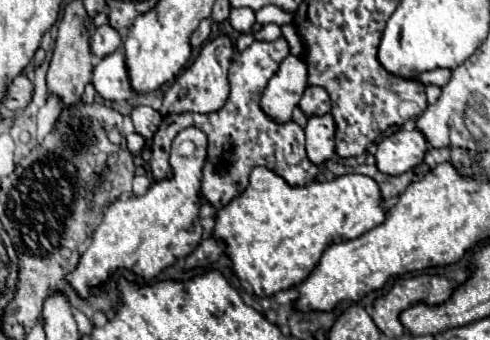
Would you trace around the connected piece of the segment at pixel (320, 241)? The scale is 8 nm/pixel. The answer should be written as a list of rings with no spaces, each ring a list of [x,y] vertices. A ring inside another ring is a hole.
[[[254,167],[246,191],[218,211],[214,237],[226,243],[226,253],[234,259],[234,273],[248,281],[258,297],[272,297],[282,289],[300,285],[330,245],[356,239],[384,219],[380,187],[366,175],[350,173],[332,181],[290,187],[274,171]]]

